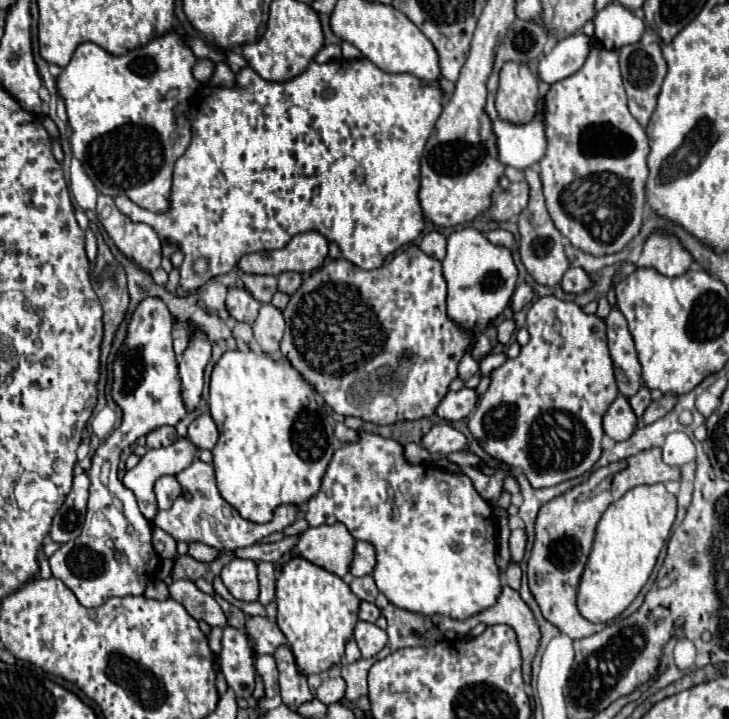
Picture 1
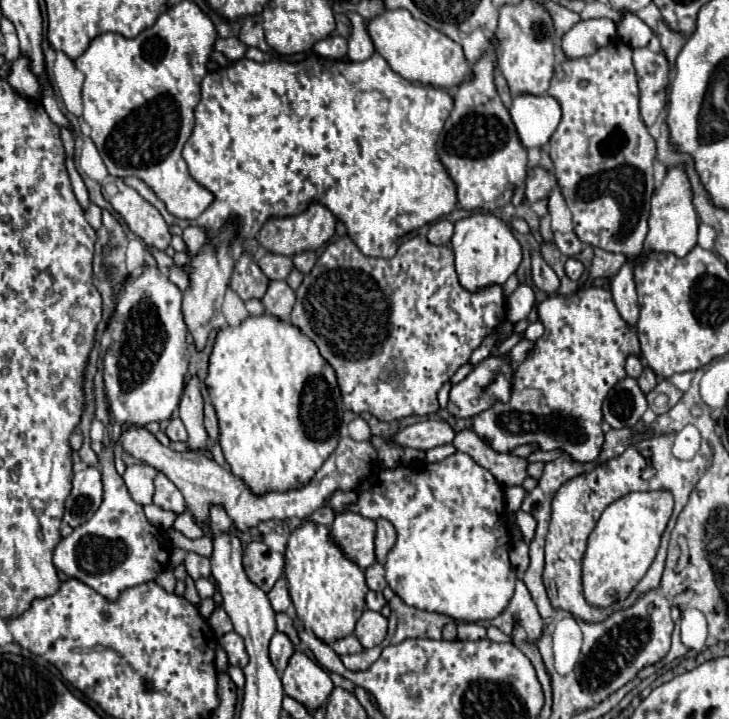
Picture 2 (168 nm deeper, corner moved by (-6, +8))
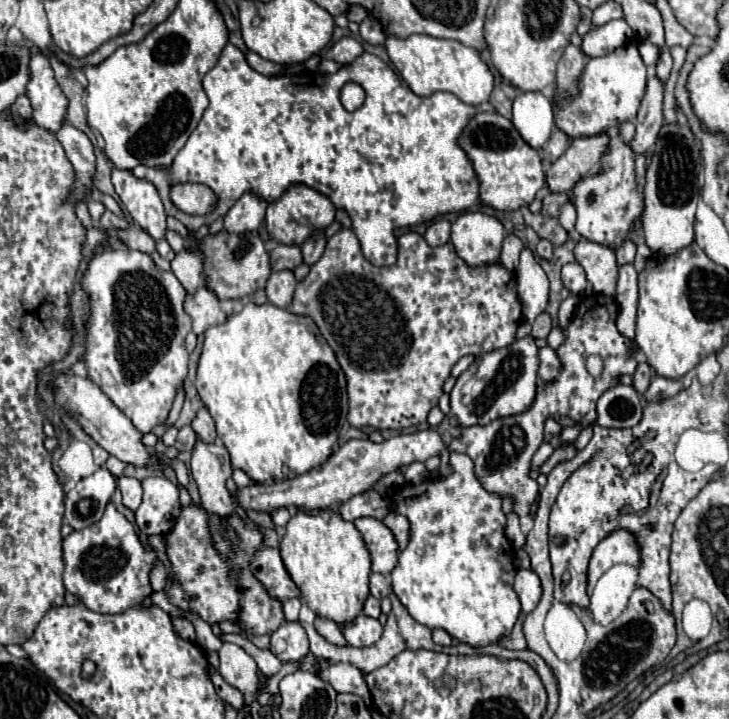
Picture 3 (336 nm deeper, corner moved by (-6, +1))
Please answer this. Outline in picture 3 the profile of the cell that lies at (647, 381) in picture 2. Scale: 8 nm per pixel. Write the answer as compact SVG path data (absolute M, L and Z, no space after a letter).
M644 359L638 361L638 369L636 369L636 373L632 375L632 387L642 395L642 393L646 391L646 387L648 387L650 379L652 379L652 369L650 369L650 365L648 365Z

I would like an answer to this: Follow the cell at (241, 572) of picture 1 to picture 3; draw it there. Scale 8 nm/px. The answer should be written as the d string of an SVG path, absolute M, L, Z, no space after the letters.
M270 547L260 549L252 561L252 573L272 597L278 599L300 597L298 585L286 573L286 567L280 557L280 549L270 549Z

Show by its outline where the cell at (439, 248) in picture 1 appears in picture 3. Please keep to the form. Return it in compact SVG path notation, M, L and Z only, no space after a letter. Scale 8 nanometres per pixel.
M438 219L428 225L424 233L428 245L444 245L450 239L450 223L446 219Z

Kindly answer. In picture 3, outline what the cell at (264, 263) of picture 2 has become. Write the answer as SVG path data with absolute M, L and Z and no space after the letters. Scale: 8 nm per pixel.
M278 245L270 253L270 265L272 271L282 271L282 269L296 269L302 263L302 251L300 245Z

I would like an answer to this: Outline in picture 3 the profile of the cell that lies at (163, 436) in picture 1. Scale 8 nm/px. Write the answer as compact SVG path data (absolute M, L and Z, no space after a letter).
M190 425L182 427L180 433L178 433L178 439L176 439L176 449L178 451L192 451L196 445L196 433Z

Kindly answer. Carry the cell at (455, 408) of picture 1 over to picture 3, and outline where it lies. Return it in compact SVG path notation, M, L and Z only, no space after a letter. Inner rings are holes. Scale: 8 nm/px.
M526 335L522 339L516 339L514 343L502 347L502 349L494 349L490 353L484 353L480 357L474 359L474 363L470 365L468 371L464 371L458 379L456 379L456 385L450 393L450 425L454 427L474 427L474 425L488 425L496 419L502 419L502 417L510 417L510 415L518 415L518 413L524 413L534 397L536 397L536 379L538 379L538 347L534 343L534 337L532 335ZM466 381L474 381L472 385L472 391L470 391L470 397L472 401L468 405L462 403L462 387Z

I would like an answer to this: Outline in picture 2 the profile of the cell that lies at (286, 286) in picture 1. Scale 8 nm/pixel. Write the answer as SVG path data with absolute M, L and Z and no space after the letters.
M304 252L304 254L294 256L292 262L294 262L296 270L300 270L302 274L308 274L314 268L314 264L316 264L316 254L314 252Z

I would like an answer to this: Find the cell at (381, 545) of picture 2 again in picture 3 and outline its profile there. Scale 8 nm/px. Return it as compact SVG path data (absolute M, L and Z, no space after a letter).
M390 511L386 517L384 517L384 523L392 529L398 545L400 545L400 551L408 545L408 539L410 539L410 521L406 521L406 517L402 517L400 513L394 513Z

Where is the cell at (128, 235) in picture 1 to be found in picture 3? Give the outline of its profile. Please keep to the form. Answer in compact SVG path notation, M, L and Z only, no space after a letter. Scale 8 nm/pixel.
M122 169L112 171L112 183L130 217L146 229L152 239L164 237L166 213L158 189L150 181L134 177L132 171Z

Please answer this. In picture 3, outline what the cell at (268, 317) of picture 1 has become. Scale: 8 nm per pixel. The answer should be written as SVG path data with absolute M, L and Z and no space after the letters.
M272 271L268 283L266 283L266 295L268 301L278 307L288 307L296 289L296 277L292 271Z

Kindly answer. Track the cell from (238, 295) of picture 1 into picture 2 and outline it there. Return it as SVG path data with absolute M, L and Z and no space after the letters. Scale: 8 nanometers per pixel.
M242 254L234 266L230 288L238 292L238 296L246 302L250 298L262 298L268 288L268 278L262 274L258 264L252 260L250 254Z

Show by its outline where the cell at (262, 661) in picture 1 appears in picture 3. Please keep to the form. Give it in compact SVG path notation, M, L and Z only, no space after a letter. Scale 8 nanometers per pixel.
M298 621L280 627L280 629L274 631L270 637L272 637L270 651L272 651L274 655L278 655L284 663L288 663L288 661L298 661L298 659L306 657L308 651L310 651L306 631L304 631L304 627L302 627Z

